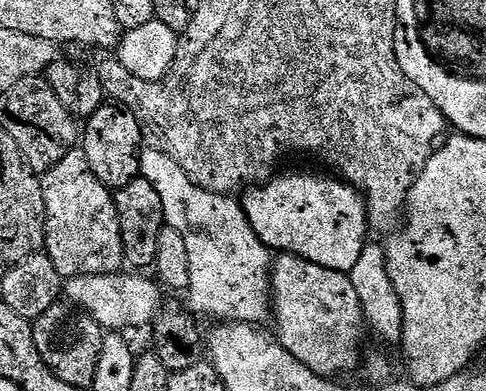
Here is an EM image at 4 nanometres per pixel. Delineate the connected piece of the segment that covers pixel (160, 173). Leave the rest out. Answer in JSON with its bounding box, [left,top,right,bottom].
[140,148,271,324]

